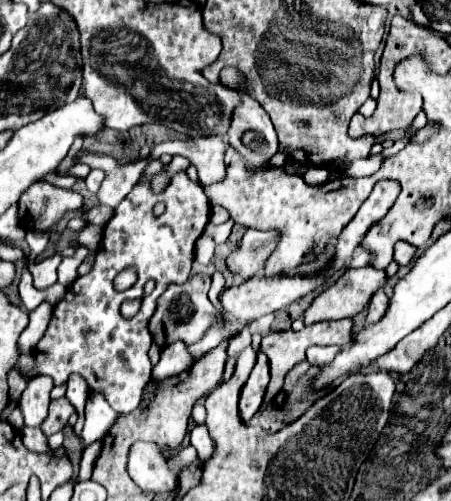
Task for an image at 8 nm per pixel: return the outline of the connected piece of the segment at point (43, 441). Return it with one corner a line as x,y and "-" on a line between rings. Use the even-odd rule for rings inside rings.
36,426
36,428
22,428
20,430
22,434
22,442
28,450
36,452
36,454
48,454
48,456
54,456
54,458
62,458
62,456
68,456
68,452
64,450
64,446
52,450
48,446
48,438
44,436
44,432

